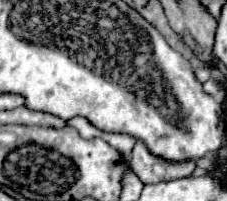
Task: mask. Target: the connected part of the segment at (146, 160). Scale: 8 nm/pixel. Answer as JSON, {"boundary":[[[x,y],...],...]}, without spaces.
{"boundary":[[[137,141],[131,153],[131,169],[143,183],[159,183],[169,179],[187,177],[195,169],[195,161],[167,161],[163,157],[153,155],[143,141]]]}

